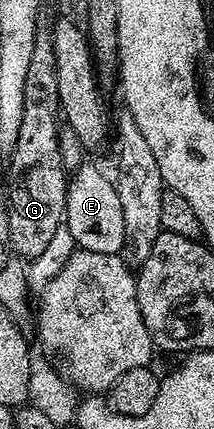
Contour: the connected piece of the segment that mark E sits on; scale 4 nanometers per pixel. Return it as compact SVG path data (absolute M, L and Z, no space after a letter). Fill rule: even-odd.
M84 164L70 175L67 184L65 224L76 247L89 252L119 254L127 245L124 213L116 183L106 178L95 166Z

